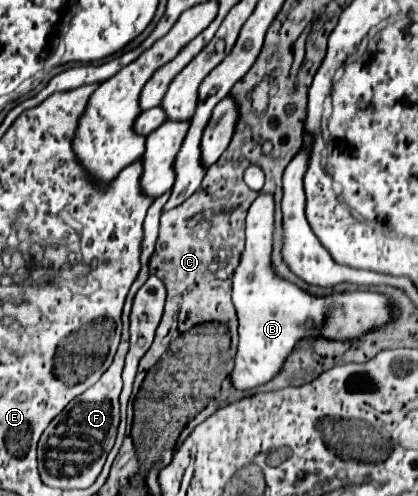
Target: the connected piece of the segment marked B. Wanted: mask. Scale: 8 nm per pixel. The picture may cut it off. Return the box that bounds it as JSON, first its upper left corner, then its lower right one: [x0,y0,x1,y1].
[232,194,392,390]

